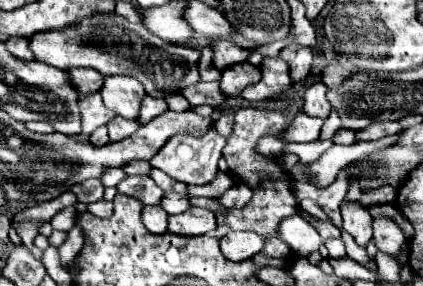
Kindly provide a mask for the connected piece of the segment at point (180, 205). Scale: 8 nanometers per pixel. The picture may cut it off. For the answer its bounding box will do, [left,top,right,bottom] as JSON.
[161,193,191,215]

